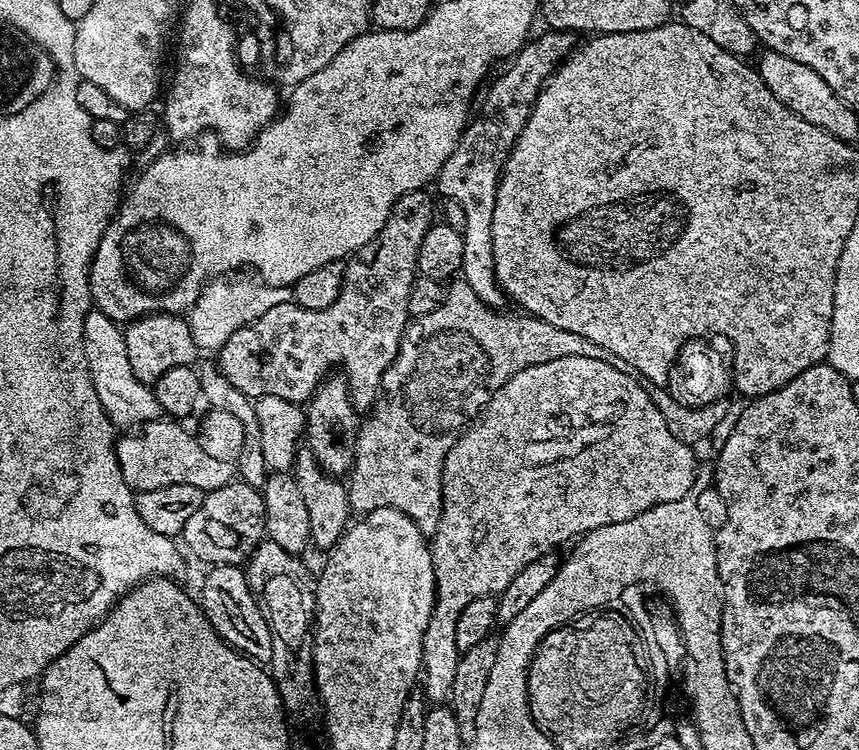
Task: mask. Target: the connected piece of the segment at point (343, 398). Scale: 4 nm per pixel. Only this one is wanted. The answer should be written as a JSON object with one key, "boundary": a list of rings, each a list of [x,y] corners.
{"boundary":[[[340,374],[329,375],[306,404],[306,444],[324,471],[337,478],[351,473],[361,427],[362,416],[352,404],[347,379]]]}

